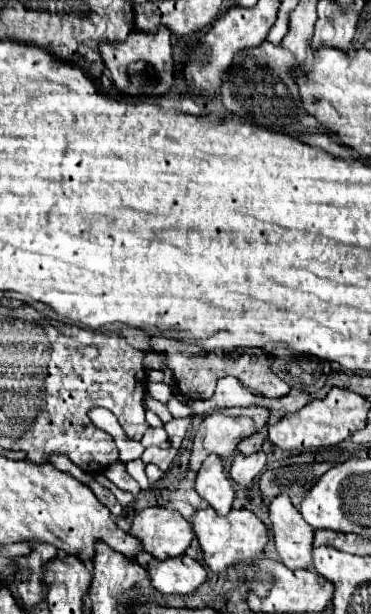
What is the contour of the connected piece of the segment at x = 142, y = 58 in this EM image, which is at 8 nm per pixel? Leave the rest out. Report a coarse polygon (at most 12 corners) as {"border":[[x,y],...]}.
{"border":[[170,32],[102,44],[114,86],[154,98],[170,90]]}

